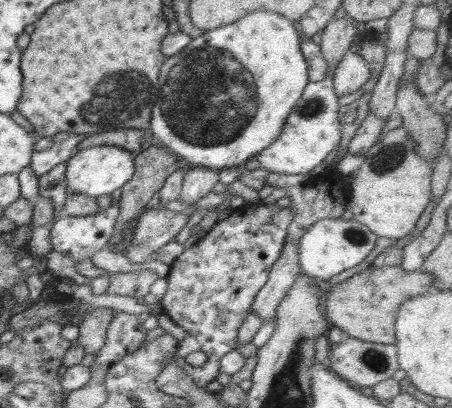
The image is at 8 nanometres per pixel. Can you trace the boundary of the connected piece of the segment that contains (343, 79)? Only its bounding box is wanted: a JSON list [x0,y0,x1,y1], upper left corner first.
[333,50,371,97]

